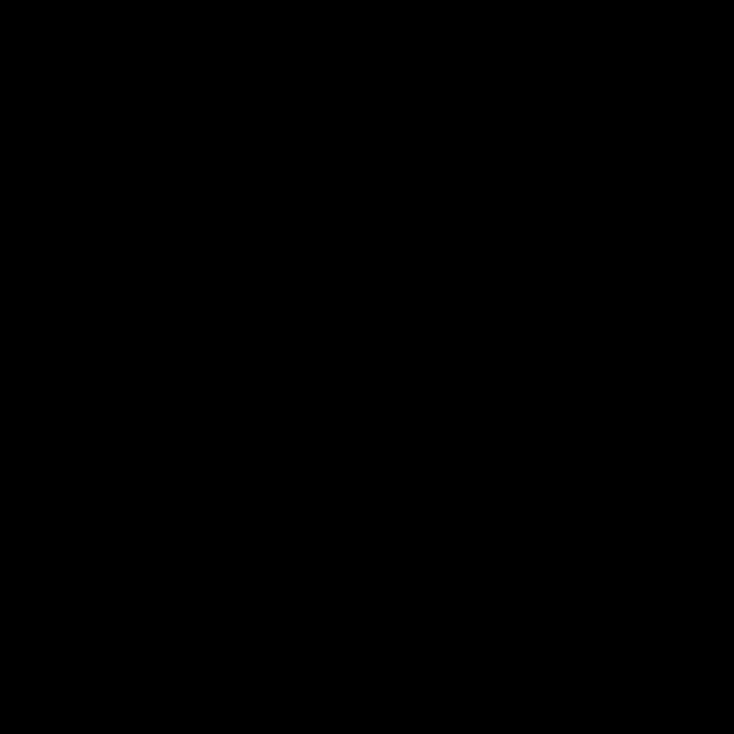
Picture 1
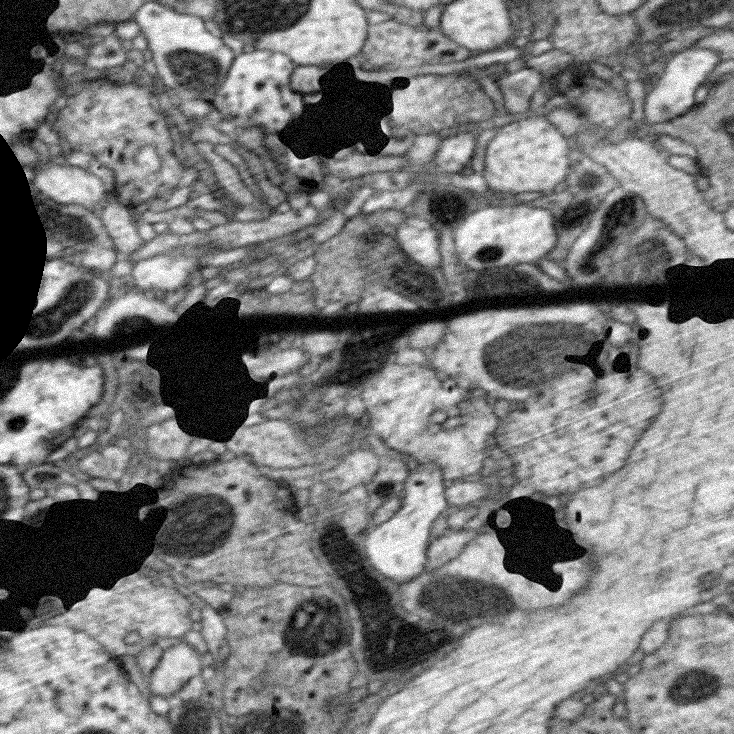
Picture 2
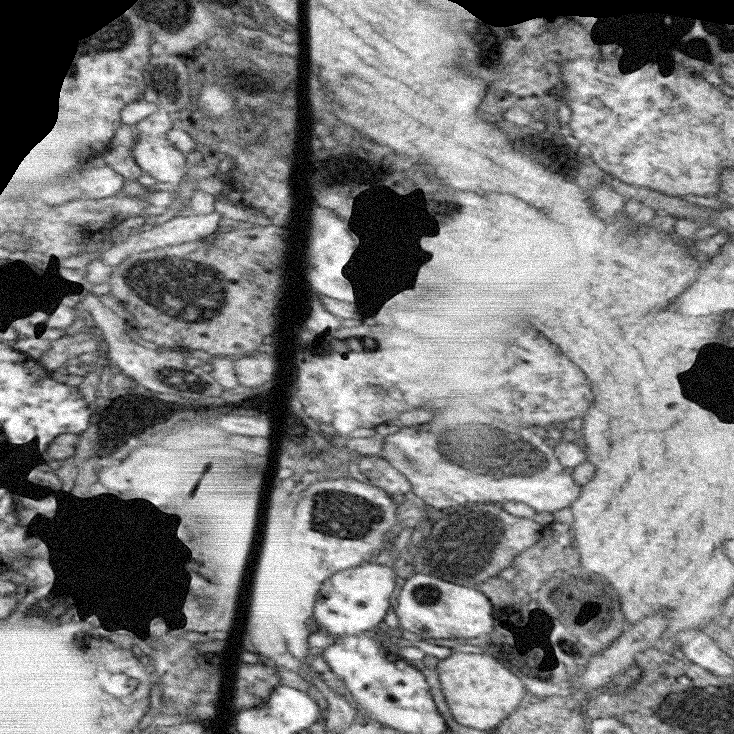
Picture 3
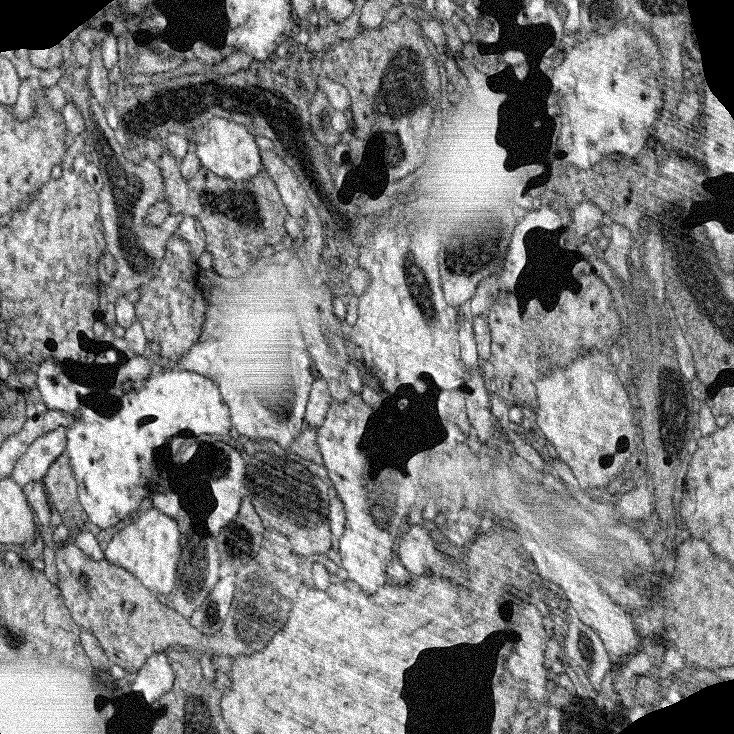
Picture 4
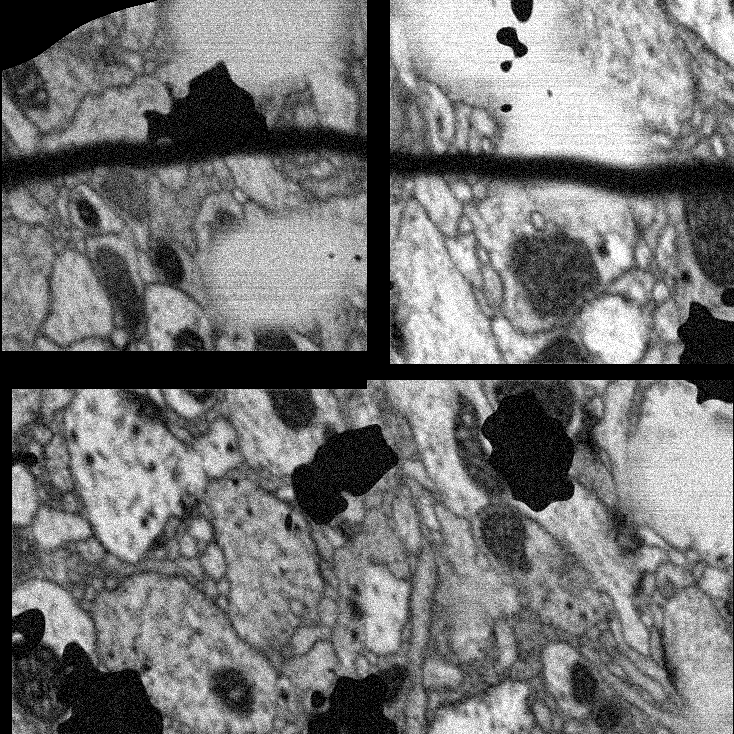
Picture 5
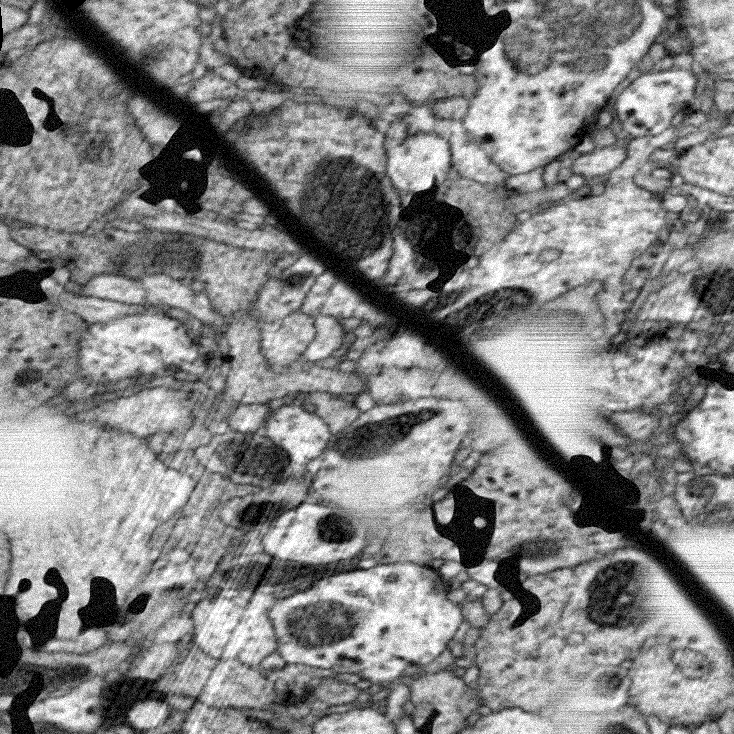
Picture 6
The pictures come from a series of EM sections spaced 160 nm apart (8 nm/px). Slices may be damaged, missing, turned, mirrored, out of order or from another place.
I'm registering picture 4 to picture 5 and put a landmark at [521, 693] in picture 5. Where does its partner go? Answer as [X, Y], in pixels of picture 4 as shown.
[292, 16]

